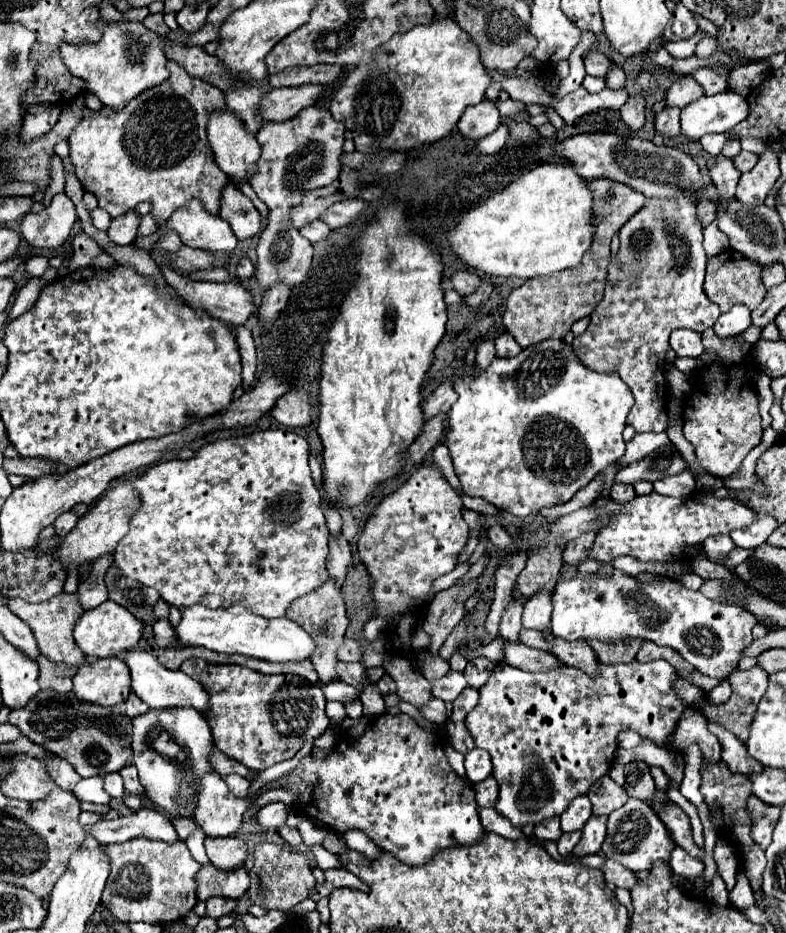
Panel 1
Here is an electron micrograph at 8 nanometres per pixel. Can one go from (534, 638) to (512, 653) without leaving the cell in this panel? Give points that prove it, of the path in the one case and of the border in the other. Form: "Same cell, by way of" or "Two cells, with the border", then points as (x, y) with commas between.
Two cells, with the border (518, 641), (523, 642), (523, 644), (526, 644), (528, 647), (539, 649), (540, 651), (550, 651)

